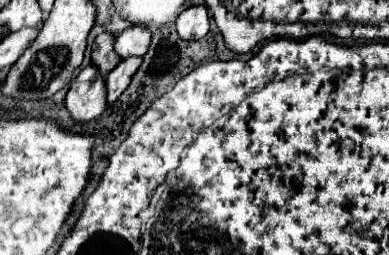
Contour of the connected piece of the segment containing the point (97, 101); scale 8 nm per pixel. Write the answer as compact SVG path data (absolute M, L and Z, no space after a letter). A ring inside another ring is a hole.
M90 64L70 84L66 94L66 108L74 120L88 122L98 118L106 106L106 80L98 74L98 68Z

